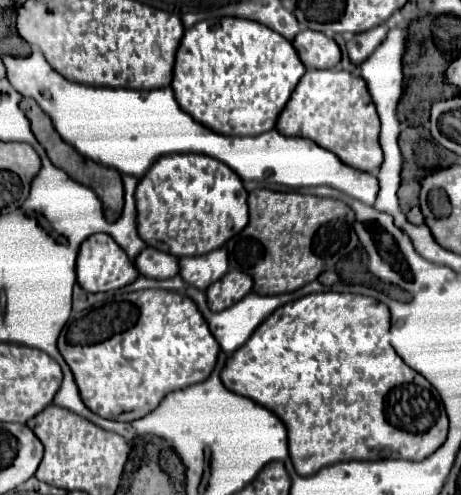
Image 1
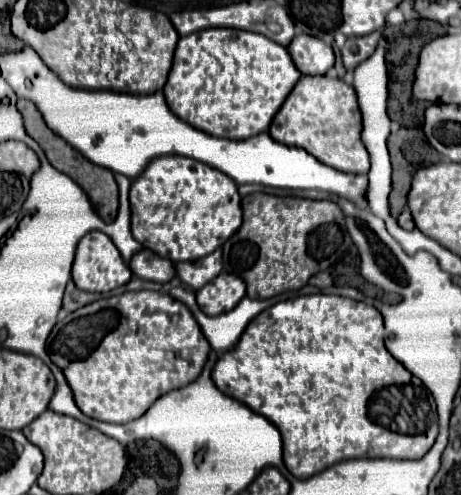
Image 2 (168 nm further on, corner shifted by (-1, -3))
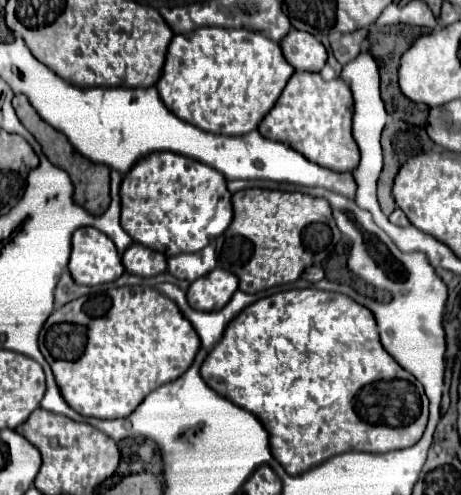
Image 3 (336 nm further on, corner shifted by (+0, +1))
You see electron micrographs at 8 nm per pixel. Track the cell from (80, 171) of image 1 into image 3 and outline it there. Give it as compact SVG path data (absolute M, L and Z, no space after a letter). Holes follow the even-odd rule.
M15 95L15 97L13 97L13 107L15 107L15 111L17 111L17 117L19 117L21 123L25 125L25 129L31 131L33 137L37 139L37 143L43 147L45 157L47 157L53 165L57 165L57 167L61 167L61 169L65 169L65 171L69 173L69 177L71 177L71 181L73 181L73 185L75 185L75 193L73 193L75 203L81 205L83 209L87 209L87 211L93 213L93 215L101 215L101 213L109 207L109 201L111 201L111 197L109 197L109 167L105 167L105 165L95 165L95 163L91 163L89 159L81 157L81 153L77 153L77 151L69 145L69 141L67 141L67 137L65 137L63 133L55 131L51 125L47 125L45 121L41 121L41 117L39 117L37 111L31 107L31 103L27 101L25 95Z

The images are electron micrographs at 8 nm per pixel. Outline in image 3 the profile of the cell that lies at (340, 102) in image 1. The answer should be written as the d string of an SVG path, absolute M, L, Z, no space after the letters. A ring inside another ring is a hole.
M293 73L275 107L259 123L265 139L279 141L309 161L331 171L353 171L359 163L359 147L351 135L353 97L339 77L325 81L319 73Z

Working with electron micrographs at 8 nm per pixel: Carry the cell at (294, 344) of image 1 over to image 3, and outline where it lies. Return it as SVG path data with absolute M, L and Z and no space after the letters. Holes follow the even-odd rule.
M289 289L251 303L237 315L201 365L203 381L221 397L253 413L269 433L273 457L289 475L347 451L387 453L415 445L425 431L429 401L423 385L383 349L373 313L347 295Z

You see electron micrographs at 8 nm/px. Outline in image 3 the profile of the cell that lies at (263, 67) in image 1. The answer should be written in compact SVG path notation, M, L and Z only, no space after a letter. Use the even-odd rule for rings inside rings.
M199 27L191 33L181 33L171 39L163 65L163 75L157 81L157 91L165 107L183 121L197 125L199 129L205 129L209 133L245 135L257 129L259 121L279 99L291 75L293 67L285 61L279 43L269 41L265 35L247 29Z

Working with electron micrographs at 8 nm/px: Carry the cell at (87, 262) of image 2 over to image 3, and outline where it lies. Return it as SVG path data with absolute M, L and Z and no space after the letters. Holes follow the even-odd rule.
M81 227L73 233L69 273L77 285L111 283L123 271L121 257L105 233L95 227Z

